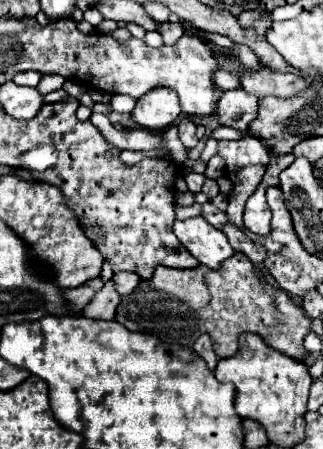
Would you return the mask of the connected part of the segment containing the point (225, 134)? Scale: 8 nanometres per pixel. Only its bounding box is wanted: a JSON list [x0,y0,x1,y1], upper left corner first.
[210,126,249,140]

